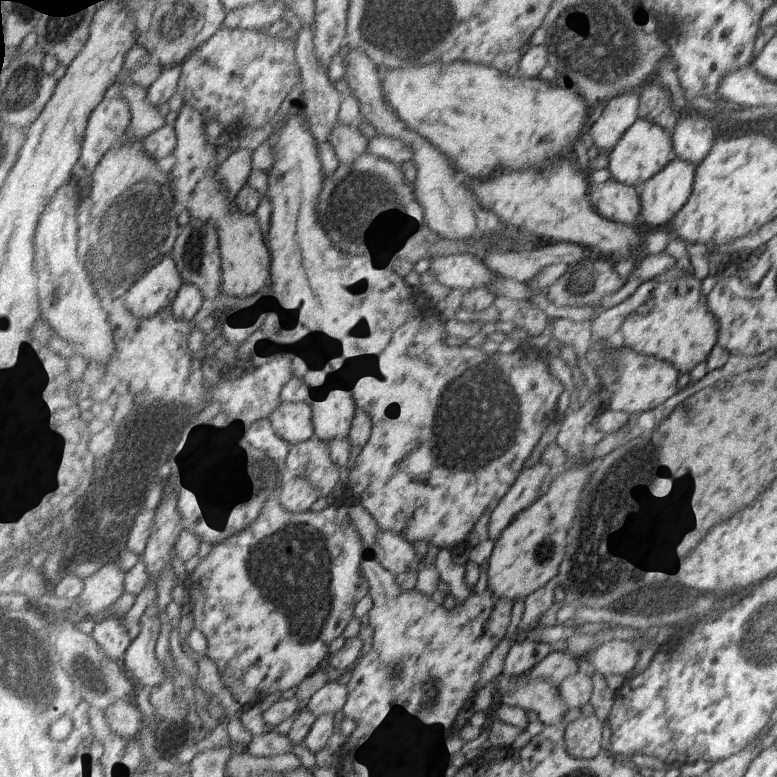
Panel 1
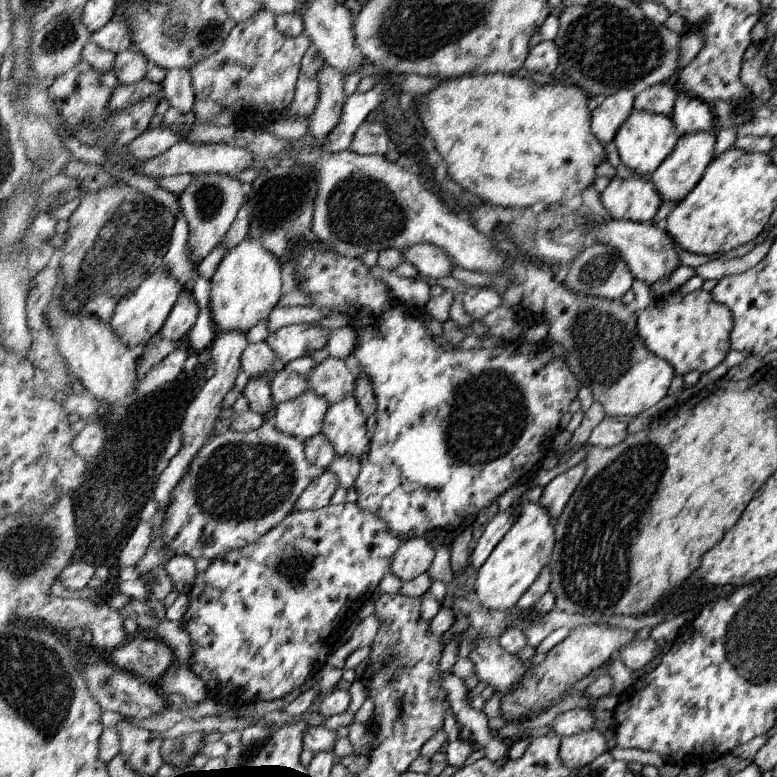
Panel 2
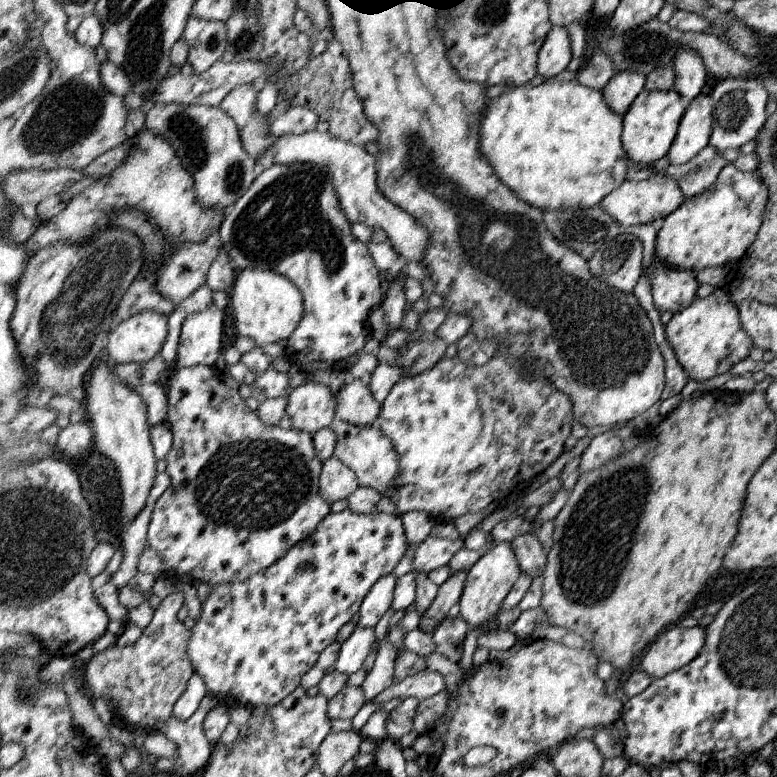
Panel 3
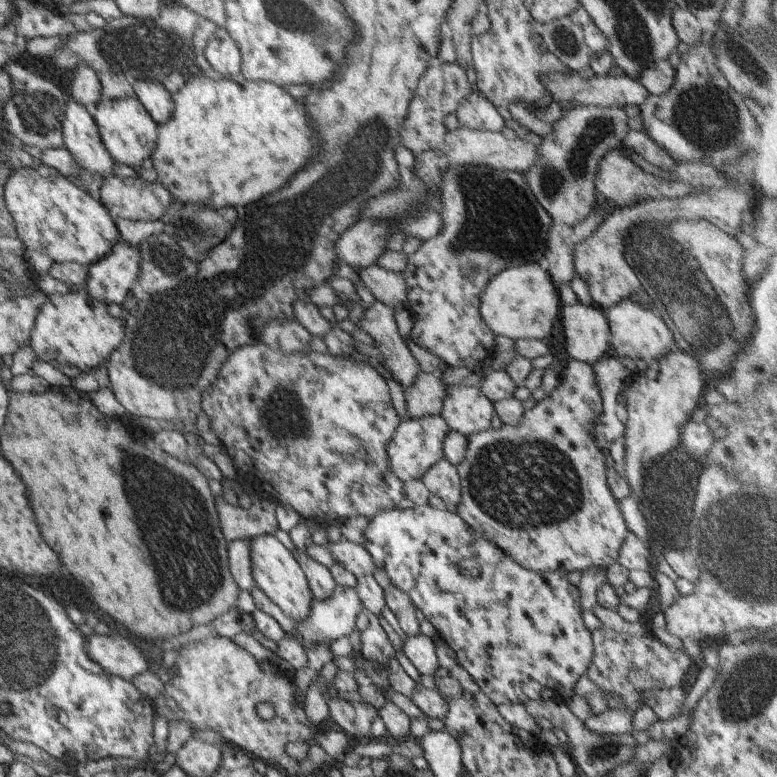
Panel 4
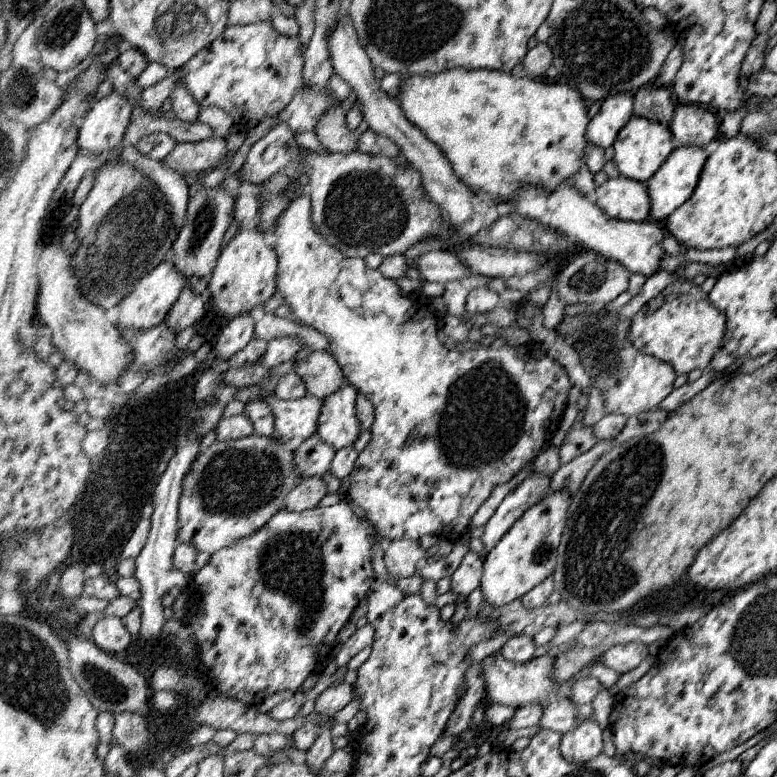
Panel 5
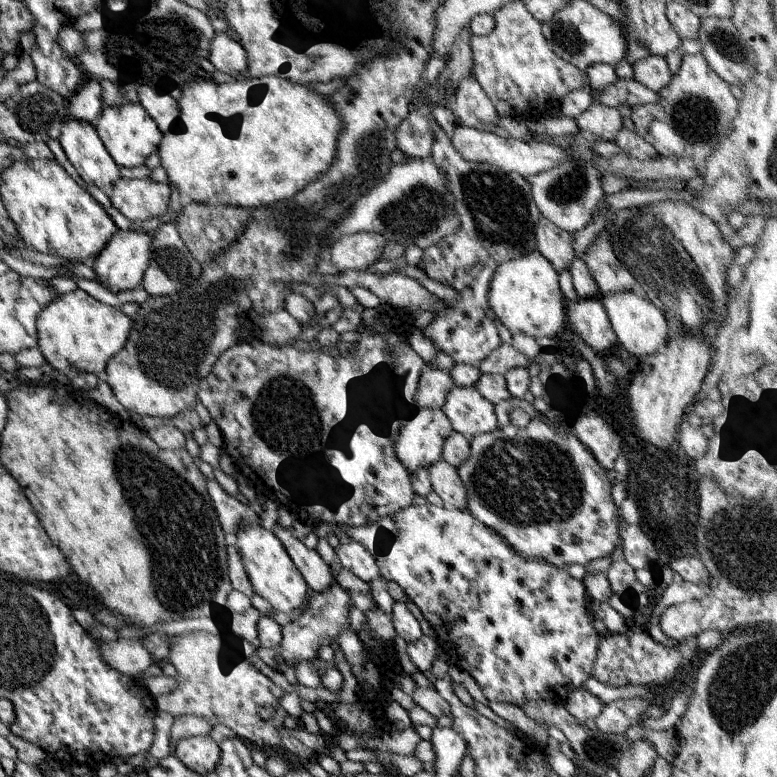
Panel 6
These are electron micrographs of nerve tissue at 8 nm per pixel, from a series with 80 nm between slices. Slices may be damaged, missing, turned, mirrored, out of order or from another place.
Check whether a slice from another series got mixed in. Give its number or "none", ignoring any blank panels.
none

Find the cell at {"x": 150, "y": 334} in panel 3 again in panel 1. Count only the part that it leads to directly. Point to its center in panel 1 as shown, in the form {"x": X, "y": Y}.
{"x": 158, "y": 289}

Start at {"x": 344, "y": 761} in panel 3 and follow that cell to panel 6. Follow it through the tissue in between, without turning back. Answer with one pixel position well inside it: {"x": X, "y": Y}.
{"x": 448, "y": 749}

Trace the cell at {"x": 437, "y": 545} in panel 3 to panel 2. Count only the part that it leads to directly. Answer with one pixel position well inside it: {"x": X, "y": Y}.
{"x": 413, "y": 560}

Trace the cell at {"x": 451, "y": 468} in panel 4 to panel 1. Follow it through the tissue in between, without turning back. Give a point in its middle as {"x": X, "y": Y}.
{"x": 297, "y": 495}

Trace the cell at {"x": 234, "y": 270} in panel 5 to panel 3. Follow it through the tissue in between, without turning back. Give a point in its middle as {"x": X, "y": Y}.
{"x": 266, "y": 306}

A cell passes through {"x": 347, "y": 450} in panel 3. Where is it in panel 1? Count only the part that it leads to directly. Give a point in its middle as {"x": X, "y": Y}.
{"x": 334, "y": 407}

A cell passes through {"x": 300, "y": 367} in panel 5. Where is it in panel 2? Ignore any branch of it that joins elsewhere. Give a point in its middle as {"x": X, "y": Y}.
{"x": 335, "y": 379}

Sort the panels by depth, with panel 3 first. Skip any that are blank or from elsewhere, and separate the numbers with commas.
3, 4, 6, 2, 5, 1

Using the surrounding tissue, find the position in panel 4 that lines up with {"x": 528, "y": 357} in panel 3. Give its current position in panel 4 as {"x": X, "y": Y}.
{"x": 248, "y": 357}

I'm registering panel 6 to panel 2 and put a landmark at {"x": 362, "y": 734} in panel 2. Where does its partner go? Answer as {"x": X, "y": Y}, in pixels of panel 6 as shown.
{"x": 414, "y": 734}

